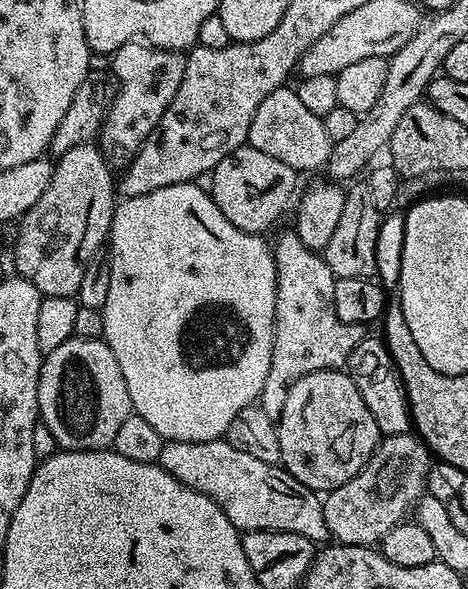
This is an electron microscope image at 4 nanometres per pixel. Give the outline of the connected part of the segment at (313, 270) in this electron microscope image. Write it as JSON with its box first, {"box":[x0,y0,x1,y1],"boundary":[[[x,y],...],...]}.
{"box":[258,229,366,420],"boundary":[[[288,229],[285,235],[274,239],[272,256],[276,266],[276,300],[274,301],[274,341],[270,353],[270,373],[266,373],[266,385],[262,385],[258,405],[266,413],[266,417],[279,420],[282,409],[286,405],[286,397],[290,389],[304,375],[315,371],[335,371],[347,364],[354,345],[366,338],[365,328],[361,325],[350,325],[346,321],[338,321],[338,313],[334,313],[332,298],[336,276],[330,265],[326,265],[323,254],[310,250],[296,235],[295,230]]]}

